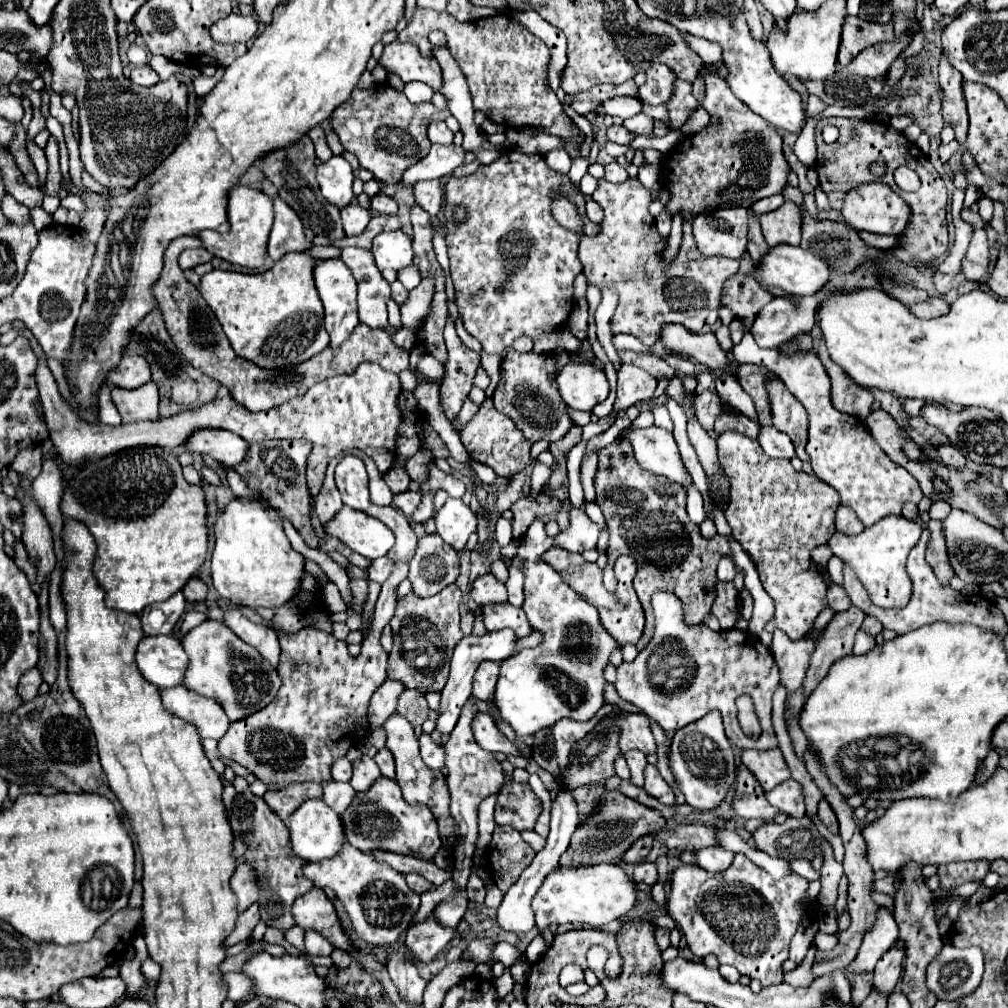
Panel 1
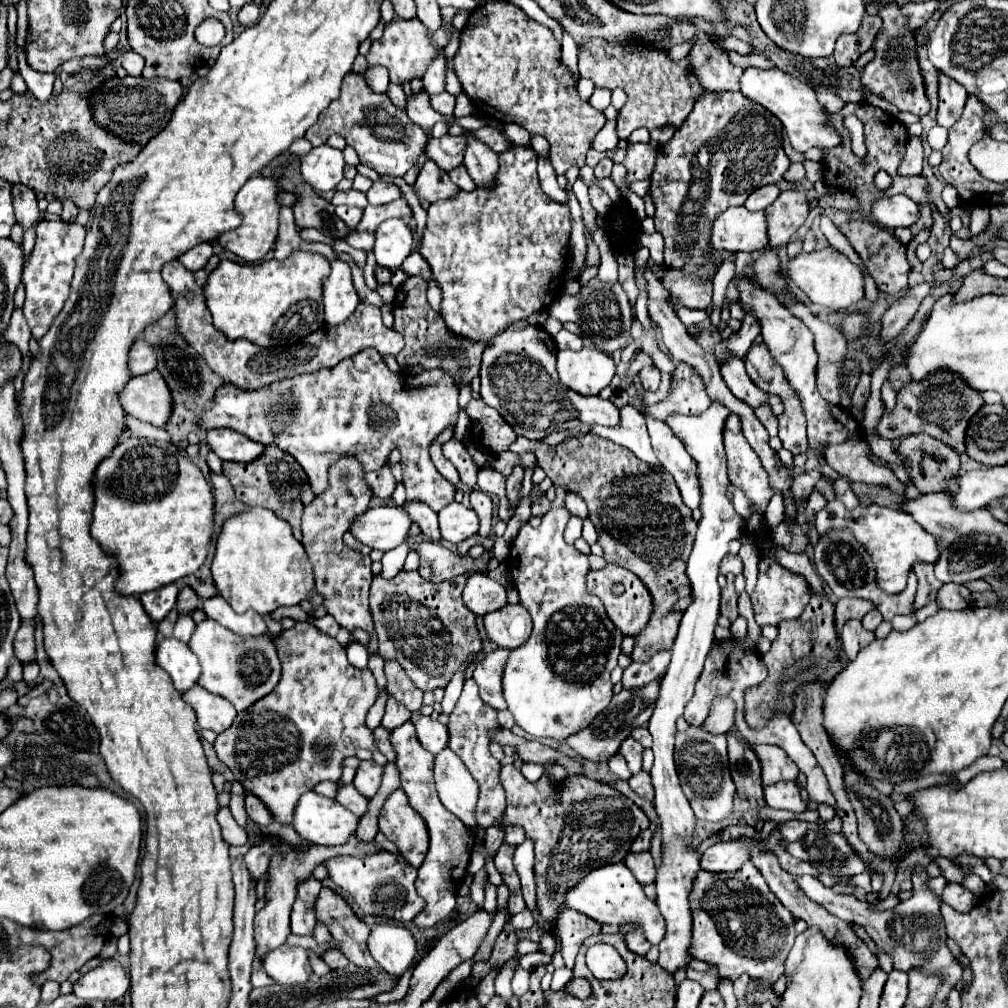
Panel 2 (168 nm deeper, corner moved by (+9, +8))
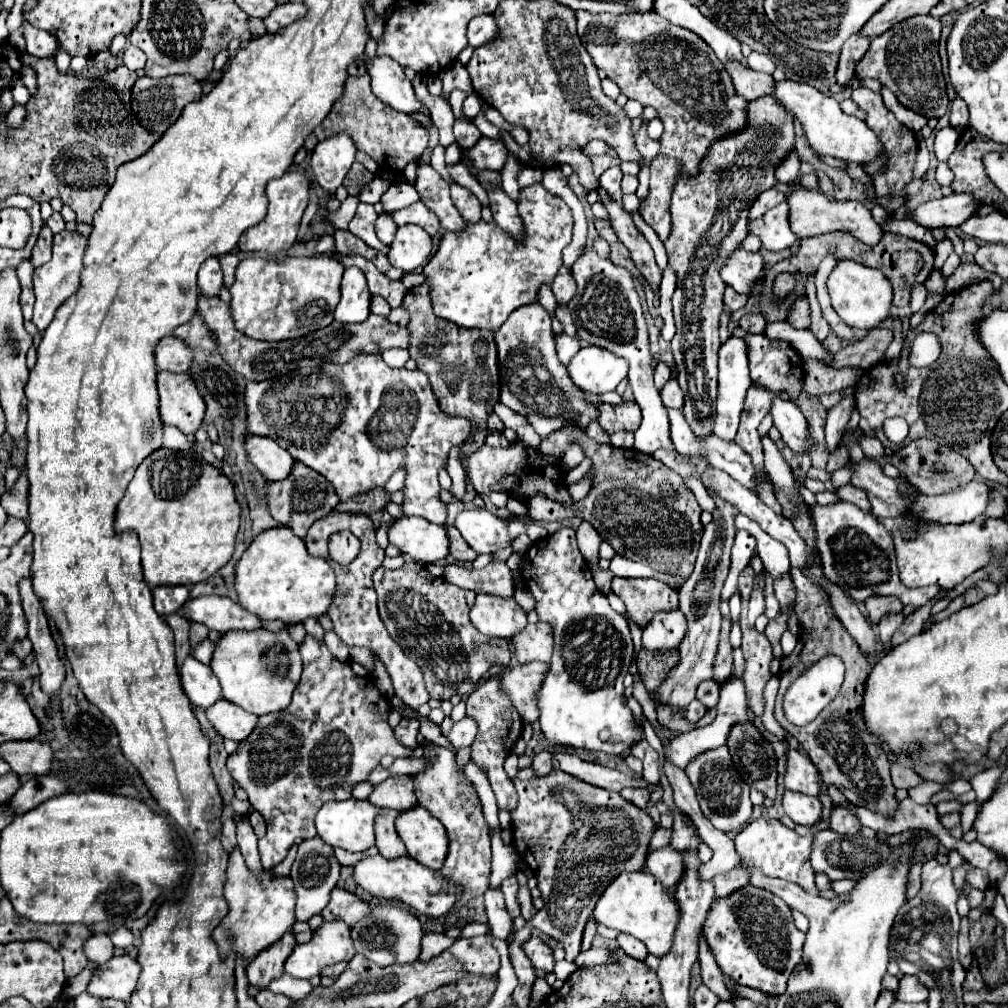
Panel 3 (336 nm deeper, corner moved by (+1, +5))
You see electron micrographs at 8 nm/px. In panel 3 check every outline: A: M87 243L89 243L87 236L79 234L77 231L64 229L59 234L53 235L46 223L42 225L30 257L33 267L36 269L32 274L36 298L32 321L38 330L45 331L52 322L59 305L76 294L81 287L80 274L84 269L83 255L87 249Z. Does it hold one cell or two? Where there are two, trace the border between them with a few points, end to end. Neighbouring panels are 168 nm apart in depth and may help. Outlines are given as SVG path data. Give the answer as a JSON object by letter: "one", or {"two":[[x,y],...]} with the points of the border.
{"A":{"two":[[54,235],[52,237],[51,257],[35,268]]}}

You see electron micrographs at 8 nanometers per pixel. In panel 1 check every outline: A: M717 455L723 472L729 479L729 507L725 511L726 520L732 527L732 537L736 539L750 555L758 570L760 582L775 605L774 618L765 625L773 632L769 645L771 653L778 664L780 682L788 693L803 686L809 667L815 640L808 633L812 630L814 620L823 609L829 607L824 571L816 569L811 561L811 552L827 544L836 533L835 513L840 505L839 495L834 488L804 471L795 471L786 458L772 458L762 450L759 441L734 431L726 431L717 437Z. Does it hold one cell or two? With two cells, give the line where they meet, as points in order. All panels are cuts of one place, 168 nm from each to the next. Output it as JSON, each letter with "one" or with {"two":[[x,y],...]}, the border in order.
{"A":{"two":[[773,632],[778,628],[789,639],[807,637]]}}

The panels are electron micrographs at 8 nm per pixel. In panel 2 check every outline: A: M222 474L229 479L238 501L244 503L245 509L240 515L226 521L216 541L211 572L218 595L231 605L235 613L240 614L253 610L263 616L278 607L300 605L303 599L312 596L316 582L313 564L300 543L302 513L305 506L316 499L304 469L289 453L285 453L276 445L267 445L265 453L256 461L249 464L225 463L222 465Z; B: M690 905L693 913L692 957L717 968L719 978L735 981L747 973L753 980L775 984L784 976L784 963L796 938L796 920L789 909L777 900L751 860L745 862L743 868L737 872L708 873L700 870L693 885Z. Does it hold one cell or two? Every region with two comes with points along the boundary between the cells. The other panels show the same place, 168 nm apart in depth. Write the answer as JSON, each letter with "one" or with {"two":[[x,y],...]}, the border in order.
{"A":{"two":[[245,507],[255,505],[274,512],[291,527],[292,533],[299,540]]},"B":"one"}

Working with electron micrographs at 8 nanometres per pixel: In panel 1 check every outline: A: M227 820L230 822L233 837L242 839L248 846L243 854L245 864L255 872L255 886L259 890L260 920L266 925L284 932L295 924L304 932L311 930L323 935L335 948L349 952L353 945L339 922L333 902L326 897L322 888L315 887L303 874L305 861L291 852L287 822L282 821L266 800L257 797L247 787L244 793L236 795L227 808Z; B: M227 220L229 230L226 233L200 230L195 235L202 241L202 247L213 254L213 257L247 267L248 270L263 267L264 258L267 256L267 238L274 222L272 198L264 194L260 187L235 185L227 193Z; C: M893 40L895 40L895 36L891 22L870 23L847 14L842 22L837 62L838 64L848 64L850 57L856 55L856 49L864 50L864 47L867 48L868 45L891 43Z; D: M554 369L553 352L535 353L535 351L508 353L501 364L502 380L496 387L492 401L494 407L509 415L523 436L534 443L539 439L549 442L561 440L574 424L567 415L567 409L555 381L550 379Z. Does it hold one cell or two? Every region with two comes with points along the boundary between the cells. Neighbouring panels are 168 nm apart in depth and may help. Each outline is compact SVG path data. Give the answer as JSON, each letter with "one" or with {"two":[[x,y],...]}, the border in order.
{"A":{"two":[[314,886],[300,894],[293,901],[290,910],[295,923]]},"B":"one","C":"one","D":"one"}

